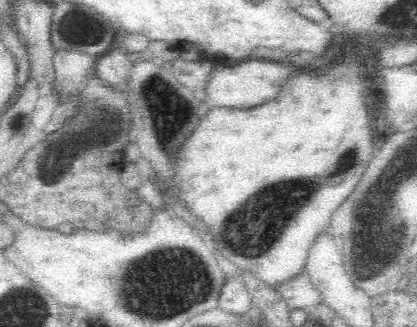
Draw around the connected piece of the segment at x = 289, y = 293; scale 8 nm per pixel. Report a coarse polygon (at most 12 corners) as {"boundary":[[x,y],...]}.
{"boundary":[[306,270],[277,293],[291,311],[318,304],[320,294]]}

